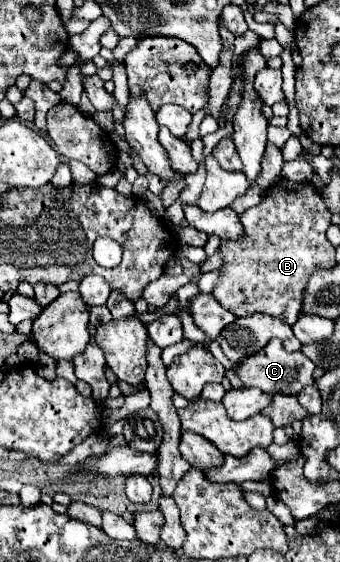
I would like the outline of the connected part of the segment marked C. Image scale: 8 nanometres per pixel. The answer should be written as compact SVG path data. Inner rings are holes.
M271 339L265 349L261 349L257 355L241 361L235 367L235 373L241 377L245 387L257 387L263 393L275 395L275 393L285 393L285 395L299 395L303 387L313 385L313 371L315 371L315 363L305 357L301 351L293 351L289 353L281 339Z

